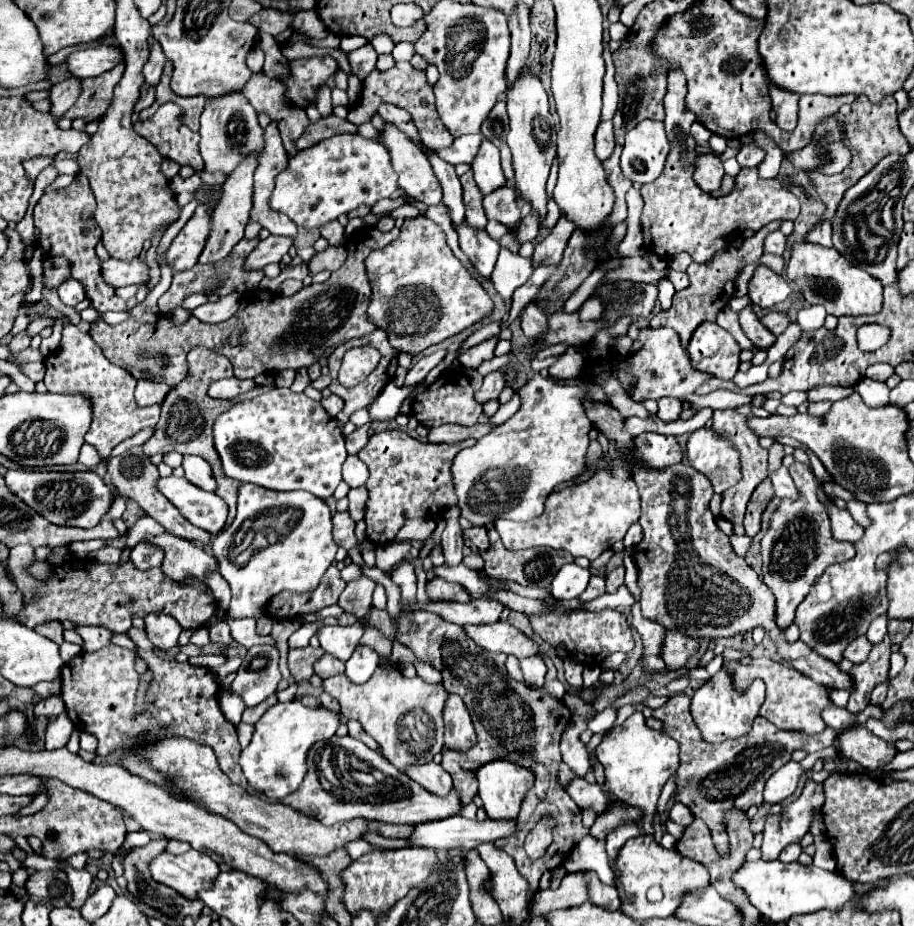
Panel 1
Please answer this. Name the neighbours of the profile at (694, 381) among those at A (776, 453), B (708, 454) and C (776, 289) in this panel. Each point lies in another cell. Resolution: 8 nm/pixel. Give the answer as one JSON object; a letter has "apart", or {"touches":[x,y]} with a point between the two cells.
{"A":"apart","B":"apart","C":"apart"}

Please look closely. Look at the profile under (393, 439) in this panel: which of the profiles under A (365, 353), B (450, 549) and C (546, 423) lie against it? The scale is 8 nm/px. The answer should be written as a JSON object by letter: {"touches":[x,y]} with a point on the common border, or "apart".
{"A":"apart","B":{"touches":[448,507]},"C":{"touches":[452,479]}}

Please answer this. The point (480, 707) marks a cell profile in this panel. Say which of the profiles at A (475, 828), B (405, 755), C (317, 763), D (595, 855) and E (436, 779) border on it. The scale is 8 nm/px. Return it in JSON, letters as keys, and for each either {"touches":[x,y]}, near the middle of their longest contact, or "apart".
{"A":{"touches":[509,834]},"B":{"touches":[445,688]},"C":{"touches":[458,796]},"D":{"touches":[573,848]},"E":{"touches":[448,774]}}

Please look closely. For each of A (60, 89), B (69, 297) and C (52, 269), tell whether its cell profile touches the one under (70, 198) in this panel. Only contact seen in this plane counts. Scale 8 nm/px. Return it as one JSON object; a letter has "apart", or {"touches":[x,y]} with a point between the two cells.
{"A":"apart","B":{"touches":[82,285]},"C":{"touches":[67,259]}}

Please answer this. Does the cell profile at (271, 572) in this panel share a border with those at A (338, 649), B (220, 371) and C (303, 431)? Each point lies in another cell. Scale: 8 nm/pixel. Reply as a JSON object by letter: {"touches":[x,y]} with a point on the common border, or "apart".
{"A":"apart","B":{"touches":[235,504]},"C":{"touches":[285,491]}}

